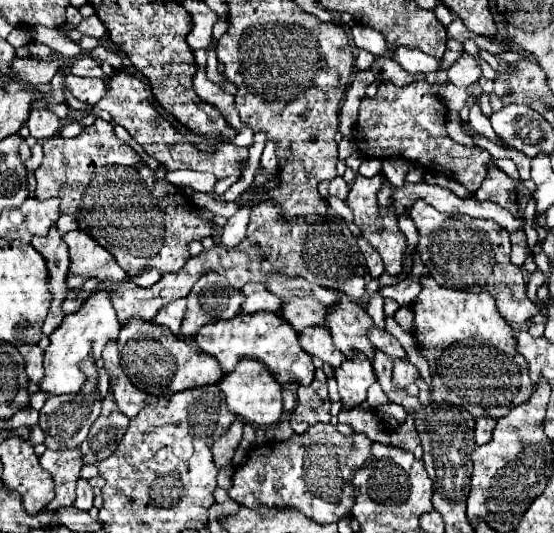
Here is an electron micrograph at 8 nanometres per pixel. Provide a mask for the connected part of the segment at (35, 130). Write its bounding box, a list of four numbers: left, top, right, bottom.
[27,109,61,141]

